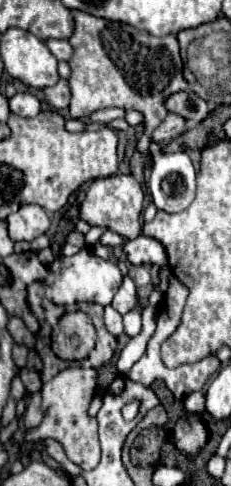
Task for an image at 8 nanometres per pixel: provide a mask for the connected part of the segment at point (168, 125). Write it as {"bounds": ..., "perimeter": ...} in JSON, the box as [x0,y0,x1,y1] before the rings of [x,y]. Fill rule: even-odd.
{"bounds":[151,113,187,143],"perimeter":[[[169,113],[169,115],[161,121],[161,125],[153,131],[151,139],[157,141],[157,143],[167,143],[169,139],[175,139],[175,137],[179,137],[179,135],[185,133],[185,131],[187,131],[187,119],[179,117],[177,113]]]}

